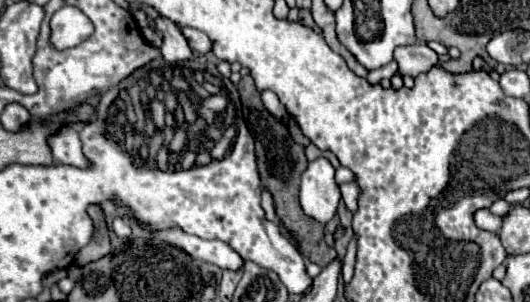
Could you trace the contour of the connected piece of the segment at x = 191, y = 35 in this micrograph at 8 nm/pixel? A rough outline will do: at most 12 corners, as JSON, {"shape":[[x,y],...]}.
{"shape":[[182,28],[190,48],[198,54],[212,50],[210,38],[194,28]]}

